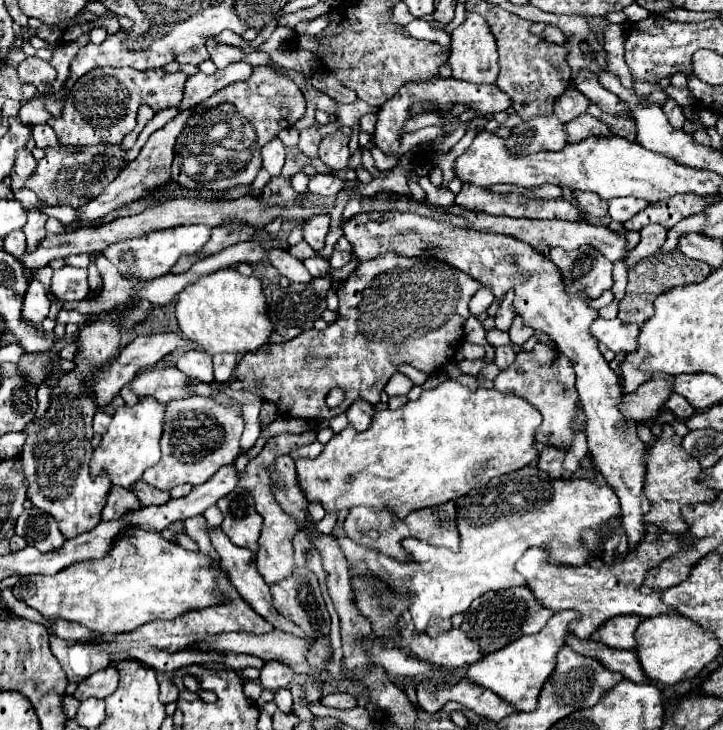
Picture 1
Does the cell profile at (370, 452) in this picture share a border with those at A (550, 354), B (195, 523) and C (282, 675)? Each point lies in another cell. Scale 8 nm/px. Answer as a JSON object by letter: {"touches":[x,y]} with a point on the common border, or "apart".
{"A":{"touches":[526,401]},"B":"apart","C":"apart"}

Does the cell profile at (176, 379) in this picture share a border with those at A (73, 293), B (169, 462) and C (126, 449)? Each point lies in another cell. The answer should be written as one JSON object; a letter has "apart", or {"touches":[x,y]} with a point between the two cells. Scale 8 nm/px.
{"A":"apart","B":{"touches":[180,398]},"C":{"touches":[154,397]}}

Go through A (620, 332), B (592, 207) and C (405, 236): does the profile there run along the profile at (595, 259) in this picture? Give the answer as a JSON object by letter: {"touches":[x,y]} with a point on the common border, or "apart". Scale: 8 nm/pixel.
{"A":"apart","B":"apart","C":{"touches":[565,282]}}

